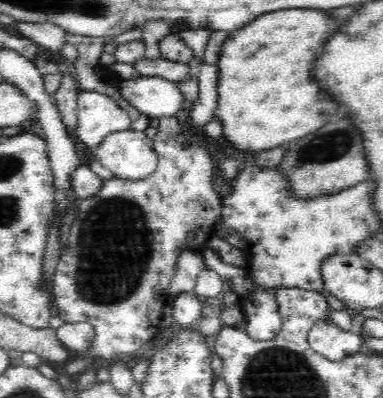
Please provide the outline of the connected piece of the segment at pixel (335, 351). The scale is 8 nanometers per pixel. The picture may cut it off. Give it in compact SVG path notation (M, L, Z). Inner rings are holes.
M319 320L308 333L311 349L331 361L341 361L359 353L361 338L357 329L346 331L338 328L331 320Z

